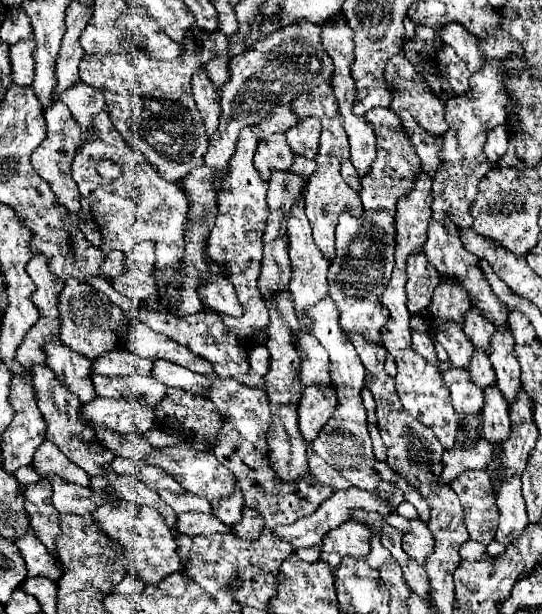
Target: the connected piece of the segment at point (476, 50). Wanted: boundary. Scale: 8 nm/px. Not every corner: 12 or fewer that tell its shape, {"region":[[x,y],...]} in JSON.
{"region":[[448,23],[440,31],[470,73],[482,67],[476,37],[464,25]]}

